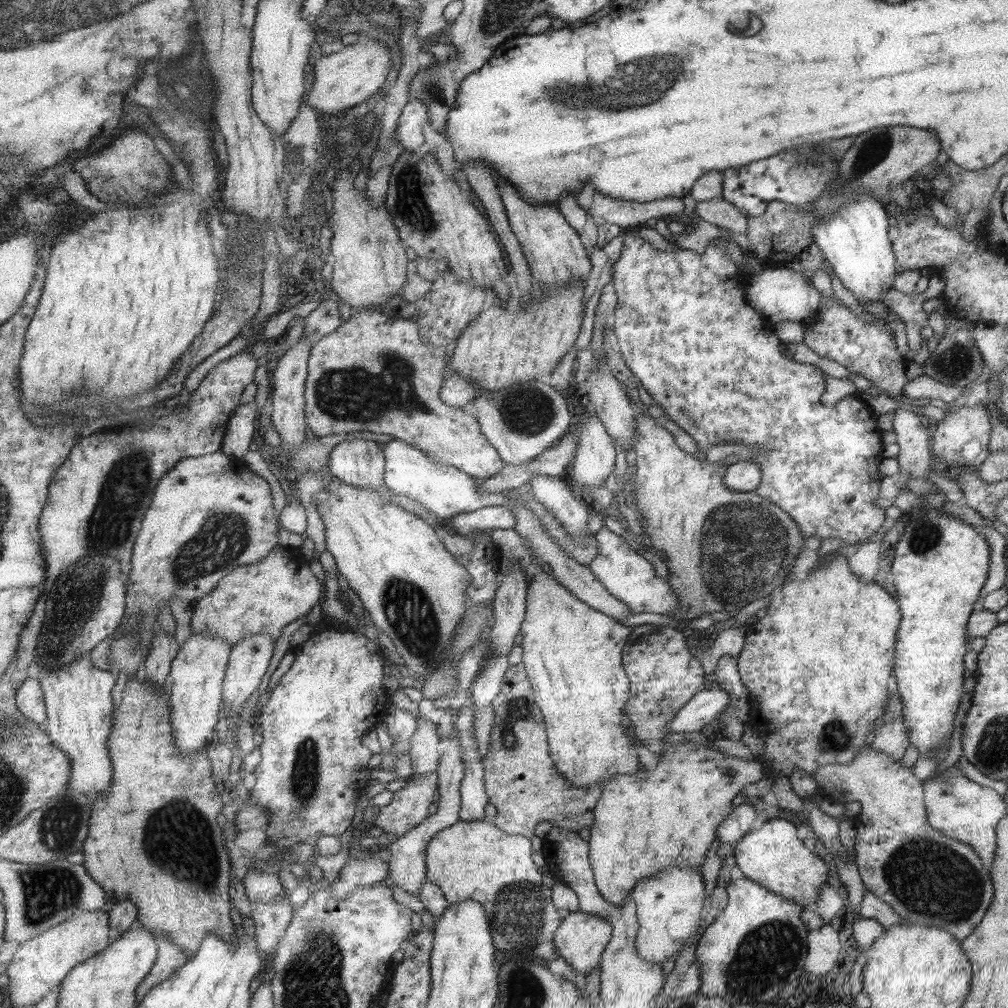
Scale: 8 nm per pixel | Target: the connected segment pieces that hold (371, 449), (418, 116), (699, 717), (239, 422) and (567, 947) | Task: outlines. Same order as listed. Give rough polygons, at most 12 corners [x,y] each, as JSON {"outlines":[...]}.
{"outlines":[[[375,441],[331,449],[334,480],[381,490],[385,456]],[[415,97],[403,107],[393,135],[403,151],[424,143],[427,107]],[[703,688],[667,722],[669,734],[697,732],[727,707],[728,694]],[[238,404],[220,451],[241,459],[256,439],[257,412]],[[579,910],[563,913],[555,953],[575,972],[599,966],[611,924]]]}

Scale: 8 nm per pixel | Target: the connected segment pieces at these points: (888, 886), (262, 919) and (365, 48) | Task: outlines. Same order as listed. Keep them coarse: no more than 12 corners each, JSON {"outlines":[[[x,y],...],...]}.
{"outlines":[[[868,743],[819,767],[822,800],[859,801],[863,886],[902,920],[974,931],[994,883],[927,826],[923,788]],[[288,893],[251,903],[257,951],[268,963],[293,915]],[[368,38],[314,62],[303,105],[324,117],[376,94],[391,67]]]}

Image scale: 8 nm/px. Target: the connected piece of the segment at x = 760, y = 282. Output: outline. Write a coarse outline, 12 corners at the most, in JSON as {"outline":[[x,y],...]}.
{"outline":[[790,269],[754,272],[745,300],[772,323],[811,323],[819,292]]}

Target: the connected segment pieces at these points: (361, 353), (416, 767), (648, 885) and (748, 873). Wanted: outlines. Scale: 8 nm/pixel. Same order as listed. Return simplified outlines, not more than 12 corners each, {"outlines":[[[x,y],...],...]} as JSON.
{"outlines":[[[352,312],[311,346],[317,437],[361,430],[477,482],[505,462],[439,388],[413,318]],[[417,715],[406,751],[412,775],[437,770],[435,725]],[[699,870],[635,883],[638,958],[660,965],[697,930]],[[761,821],[730,851],[743,877],[797,905],[828,868],[795,826]]]}

